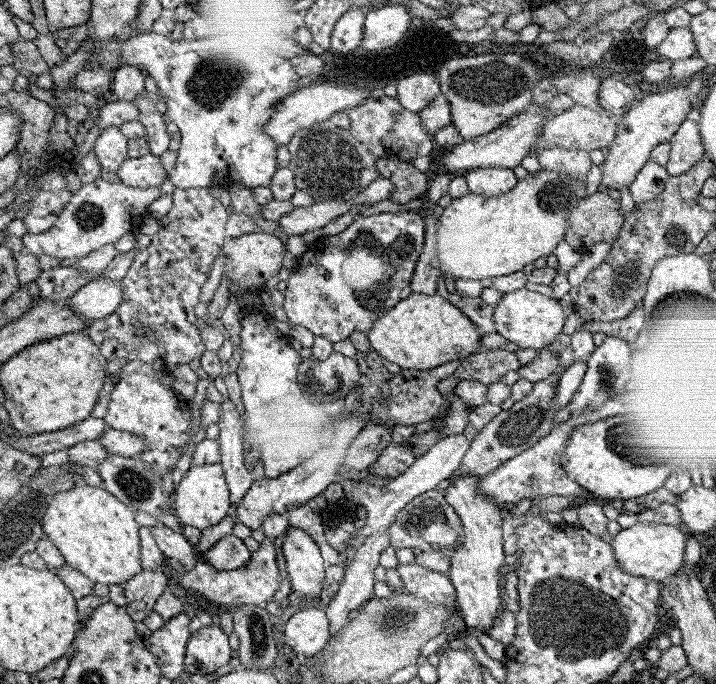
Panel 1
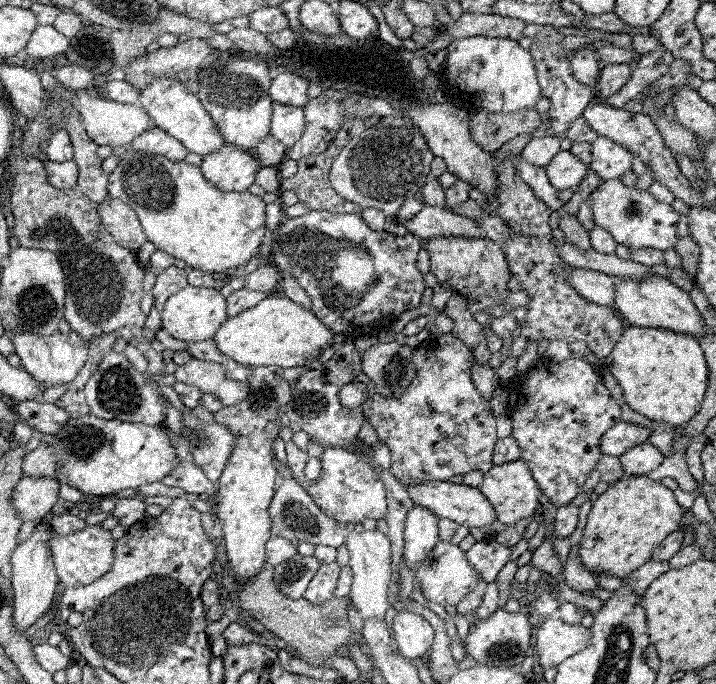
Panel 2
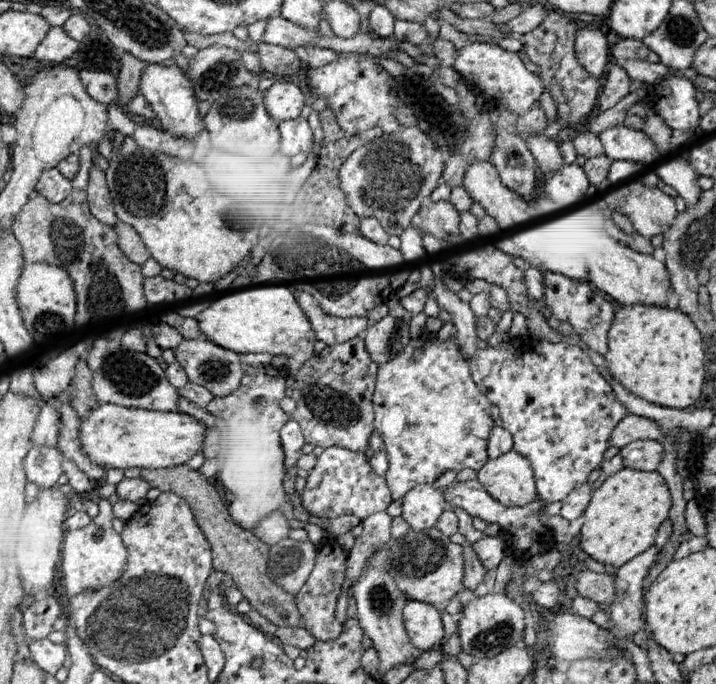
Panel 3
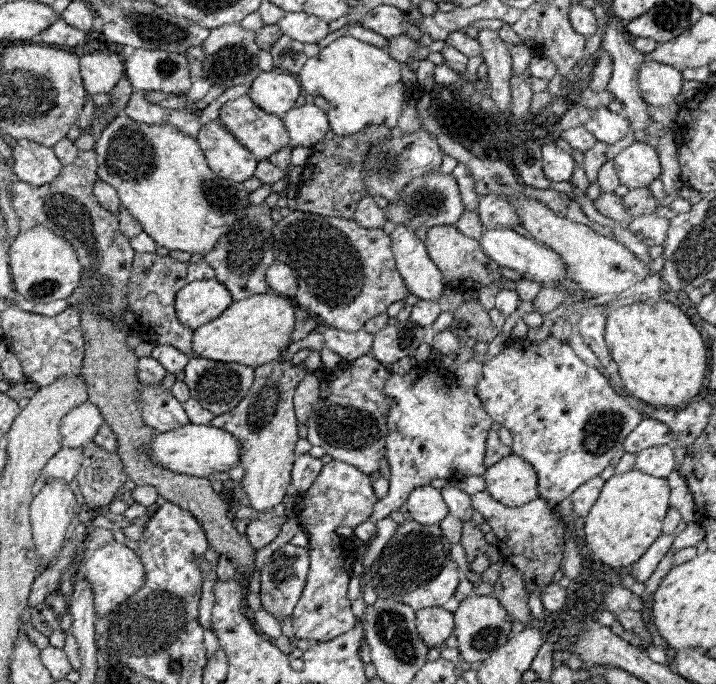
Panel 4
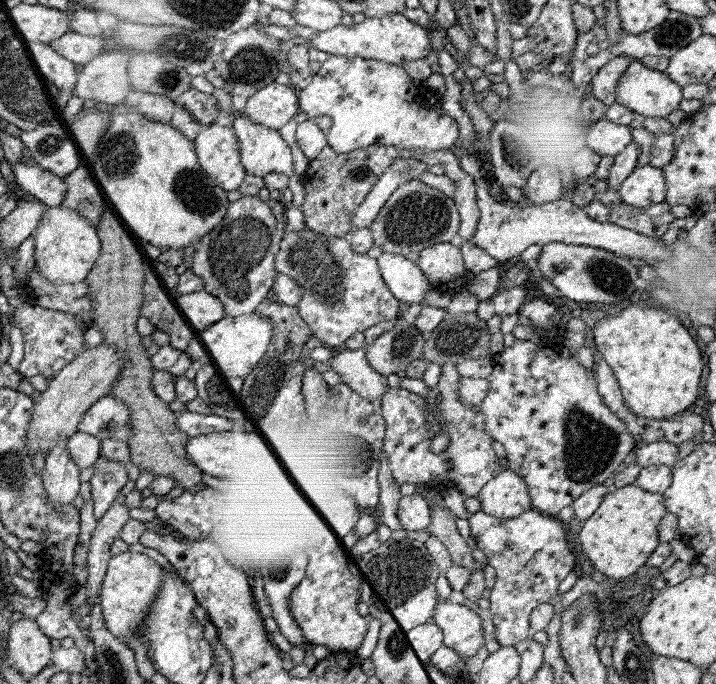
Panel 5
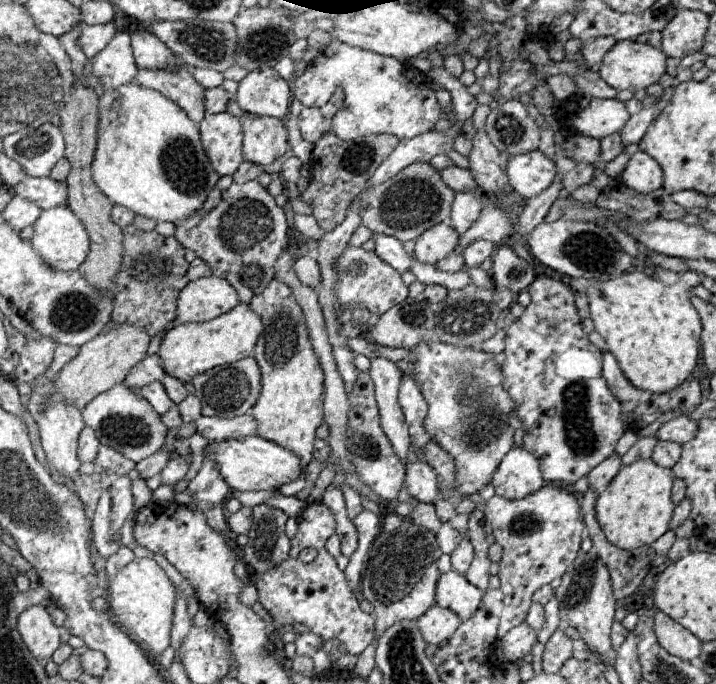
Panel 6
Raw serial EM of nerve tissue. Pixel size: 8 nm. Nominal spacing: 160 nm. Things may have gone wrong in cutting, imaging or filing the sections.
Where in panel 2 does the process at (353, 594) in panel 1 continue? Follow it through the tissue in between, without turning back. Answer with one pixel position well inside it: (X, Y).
(402, 674)

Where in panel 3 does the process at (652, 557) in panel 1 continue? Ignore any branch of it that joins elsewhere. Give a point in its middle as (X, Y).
(97, 556)

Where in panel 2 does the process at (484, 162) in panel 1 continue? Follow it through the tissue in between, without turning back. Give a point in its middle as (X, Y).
(174, 110)

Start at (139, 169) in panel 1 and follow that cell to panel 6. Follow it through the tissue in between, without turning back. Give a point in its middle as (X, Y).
(531, 173)

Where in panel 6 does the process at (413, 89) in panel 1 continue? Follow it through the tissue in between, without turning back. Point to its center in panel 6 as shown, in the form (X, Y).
(263, 92)

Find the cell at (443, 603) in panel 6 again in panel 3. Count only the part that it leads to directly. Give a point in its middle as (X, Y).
(490, 624)

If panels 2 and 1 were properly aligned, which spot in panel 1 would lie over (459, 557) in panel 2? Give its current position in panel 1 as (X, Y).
(256, 557)

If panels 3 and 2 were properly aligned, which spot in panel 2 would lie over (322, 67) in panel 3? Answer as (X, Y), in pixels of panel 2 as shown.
(319, 59)

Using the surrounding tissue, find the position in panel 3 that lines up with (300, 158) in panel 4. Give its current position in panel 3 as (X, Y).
(303, 169)

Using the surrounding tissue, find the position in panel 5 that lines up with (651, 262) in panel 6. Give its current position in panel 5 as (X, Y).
(652, 281)

